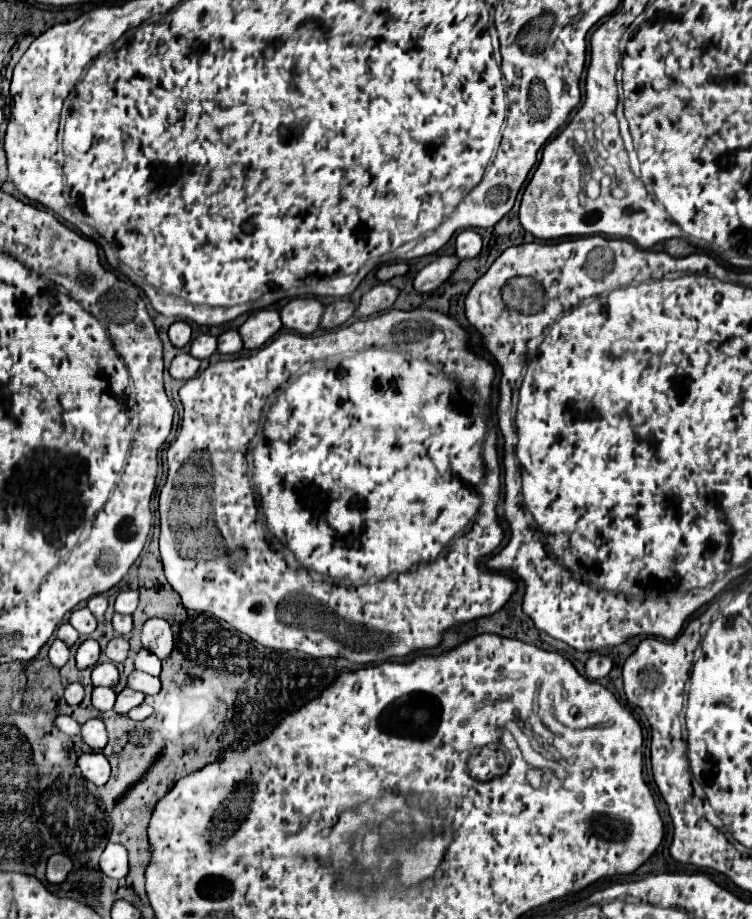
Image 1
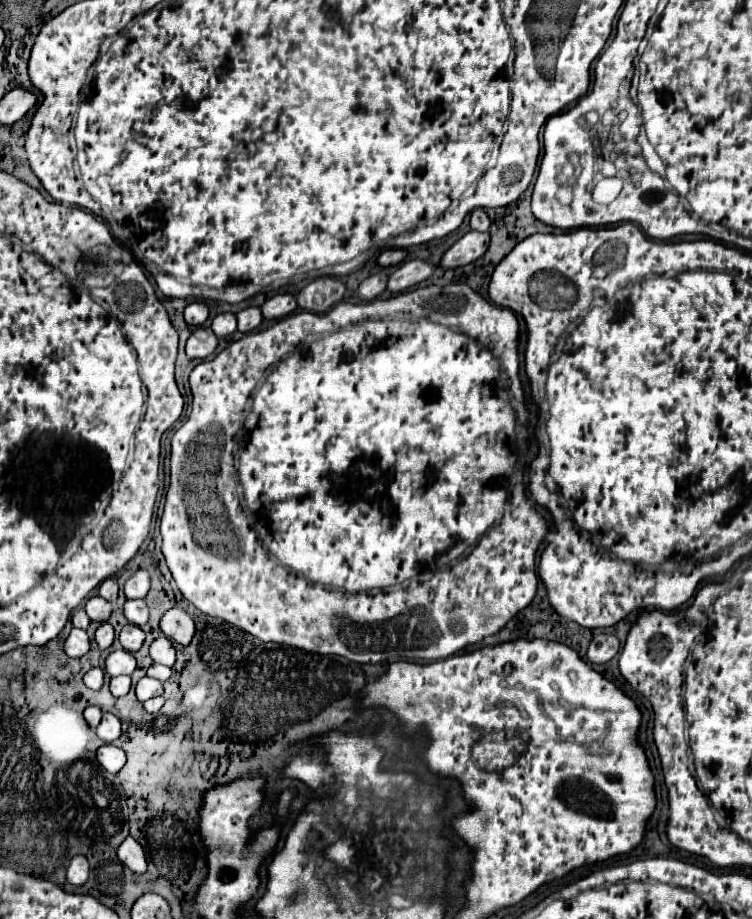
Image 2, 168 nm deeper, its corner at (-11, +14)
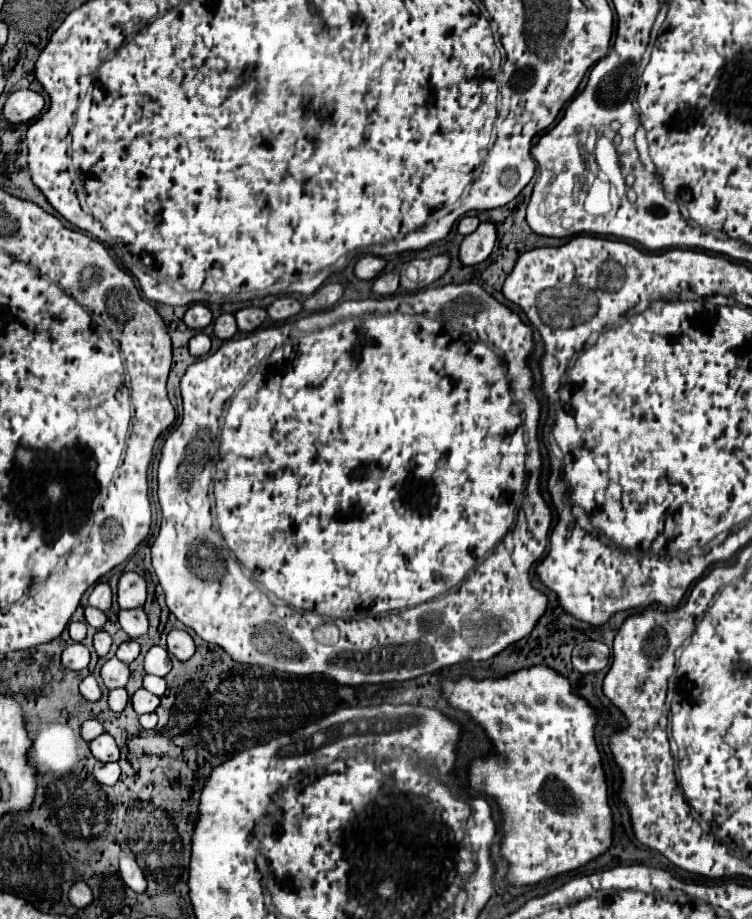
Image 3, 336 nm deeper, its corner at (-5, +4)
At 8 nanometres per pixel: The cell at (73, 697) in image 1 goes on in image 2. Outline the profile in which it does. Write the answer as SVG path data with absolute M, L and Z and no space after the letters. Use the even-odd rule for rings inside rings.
M92 668L84 674L84 684L90 688L90 690L100 690L102 684L104 684L104 672L102 668Z

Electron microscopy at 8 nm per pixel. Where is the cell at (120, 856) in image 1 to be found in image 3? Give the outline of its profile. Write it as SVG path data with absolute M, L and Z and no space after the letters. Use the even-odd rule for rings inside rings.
M126 856L120 858L120 874L122 874L122 880L124 880L134 892L144 892L144 890L146 890L144 872L140 870L140 866L136 864L134 858L126 858Z

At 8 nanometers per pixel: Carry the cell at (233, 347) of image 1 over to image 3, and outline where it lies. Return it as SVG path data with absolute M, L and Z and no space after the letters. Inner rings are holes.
M242 308L236 312L236 322L238 322L238 330L240 332L254 332L266 318L266 310L264 308Z

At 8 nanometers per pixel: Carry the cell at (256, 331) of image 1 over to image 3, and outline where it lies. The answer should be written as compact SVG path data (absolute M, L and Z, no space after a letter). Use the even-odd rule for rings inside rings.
M278 298L266 310L268 310L268 316L274 322L282 322L282 320L288 320L288 318L296 316L302 310L302 304L294 298Z

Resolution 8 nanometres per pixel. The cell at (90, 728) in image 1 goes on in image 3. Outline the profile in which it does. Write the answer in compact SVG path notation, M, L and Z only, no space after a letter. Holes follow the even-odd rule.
M108 732L100 734L98 738L94 738L94 740L90 742L90 750L92 750L92 754L94 754L98 760L102 760L102 762L116 762L116 760L120 758L120 750L118 750L114 738L112 738Z

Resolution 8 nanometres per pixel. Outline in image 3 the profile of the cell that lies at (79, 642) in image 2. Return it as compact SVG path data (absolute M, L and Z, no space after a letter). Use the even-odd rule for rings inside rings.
M72 644L62 652L62 664L68 670L82 670L90 662L90 652L84 644Z

